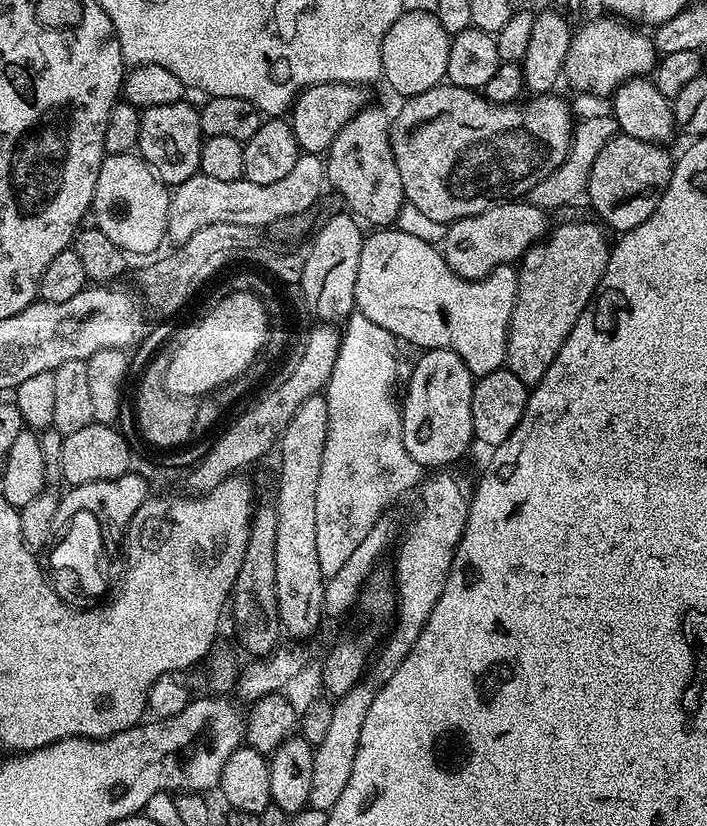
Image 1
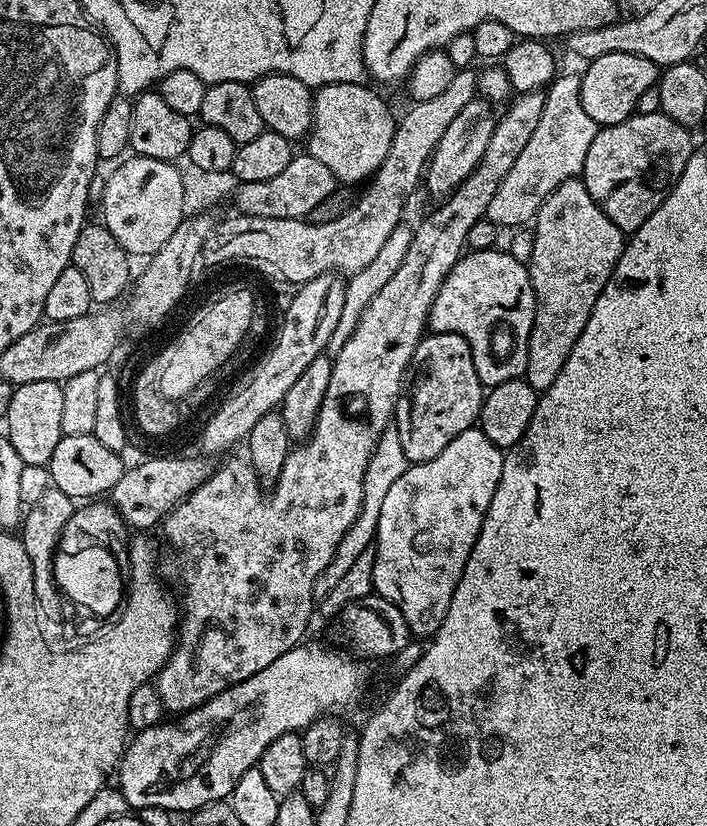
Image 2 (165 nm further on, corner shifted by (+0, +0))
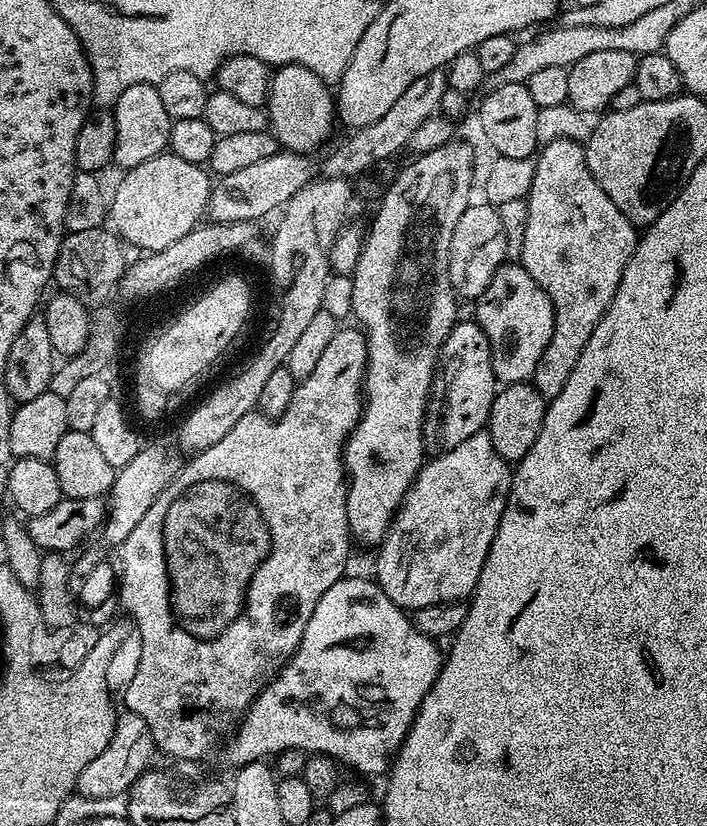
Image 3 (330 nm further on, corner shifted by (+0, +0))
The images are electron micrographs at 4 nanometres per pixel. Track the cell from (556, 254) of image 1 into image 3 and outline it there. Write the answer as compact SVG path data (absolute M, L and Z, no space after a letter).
M560 139L545 143L534 161L536 169L526 197L529 214L519 263L524 265L530 278L542 286L554 310L554 334L550 334L550 342L546 342L546 350L542 350L542 358L538 358L530 381L538 394L542 394L545 401L550 401L562 394L562 386L566 386L570 370L578 366L578 358L582 358L582 350L586 350L586 342L590 342L590 334L594 334L594 326L598 326L606 314L618 290L618 282L636 249L638 228L629 222L622 210L618 210L618 206L614 206L614 202L610 202L606 190L602 190L594 174L590 174L581 141Z

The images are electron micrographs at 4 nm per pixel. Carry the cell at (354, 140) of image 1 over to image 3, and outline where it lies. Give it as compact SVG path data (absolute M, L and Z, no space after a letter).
M282 64L273 71L266 111L268 127L281 149L301 154L312 154L315 148L322 147L332 132L332 123L338 120L333 89L318 74L297 64Z

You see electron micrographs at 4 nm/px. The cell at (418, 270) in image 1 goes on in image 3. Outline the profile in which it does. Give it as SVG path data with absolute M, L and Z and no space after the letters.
M505 262L500 265L494 278L490 278L490 286L486 286L479 300L475 301L474 308L474 319L482 326L492 347L492 365L497 381L504 386L531 381L538 358L542 358L542 350L546 350L546 342L550 342L550 334L554 334L554 310L542 286L530 278L523 264Z

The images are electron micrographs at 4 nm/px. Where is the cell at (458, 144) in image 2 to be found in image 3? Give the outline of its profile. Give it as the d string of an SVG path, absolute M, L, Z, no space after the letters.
M453 138L448 143L438 146L429 152L419 153L415 157L413 164L408 164L400 173L395 173L394 179L388 184L384 195L381 196L375 205L376 217L372 220L372 225L366 228L364 245L360 251L360 257L356 263L355 270L350 273L354 294L352 295L353 317L357 316L359 327L368 338L368 368L364 371L364 391L362 399L364 410L360 413L360 421L354 426L354 430L348 436L344 444L344 470L348 482L348 497L346 498L346 516L348 518L348 530L353 541L360 544L380 545L384 540L384 535L388 533L388 528L392 524L392 517L400 509L400 504L404 496L408 493L408 487L416 481L416 475L426 463L426 449L424 447L424 411L428 408L428 393L432 391L432 379L436 376L436 366L440 358L440 351L450 334L450 330L458 323L456 316L456 304L458 297L456 291L450 286L450 237L454 234L454 225L458 223L458 218L468 209L472 192L472 148L468 144L463 144L459 138Z

